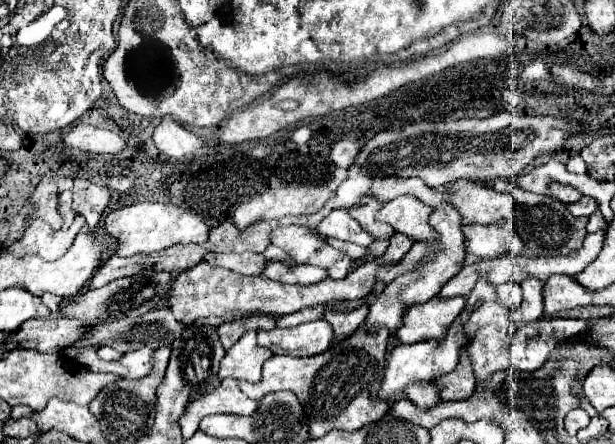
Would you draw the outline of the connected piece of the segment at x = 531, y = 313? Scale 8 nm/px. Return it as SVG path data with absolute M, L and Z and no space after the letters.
M537 278L523 280L521 290L523 290L523 302L517 310L511 312L511 320L515 322L515 326L529 324L537 320L539 316L543 316L543 298L541 298L543 282Z

